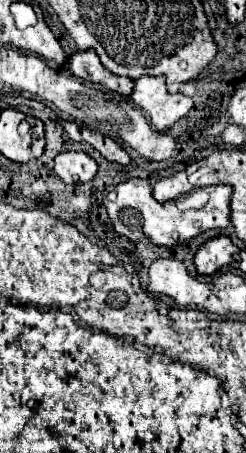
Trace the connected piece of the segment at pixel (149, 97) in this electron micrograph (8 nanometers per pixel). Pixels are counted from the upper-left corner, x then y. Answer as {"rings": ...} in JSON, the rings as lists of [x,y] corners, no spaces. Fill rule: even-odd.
{"rings":[[[140,77],[134,81],[130,101],[148,113],[156,131],[170,129],[180,117],[192,109],[192,99],[182,93],[168,93],[164,77]]]}

